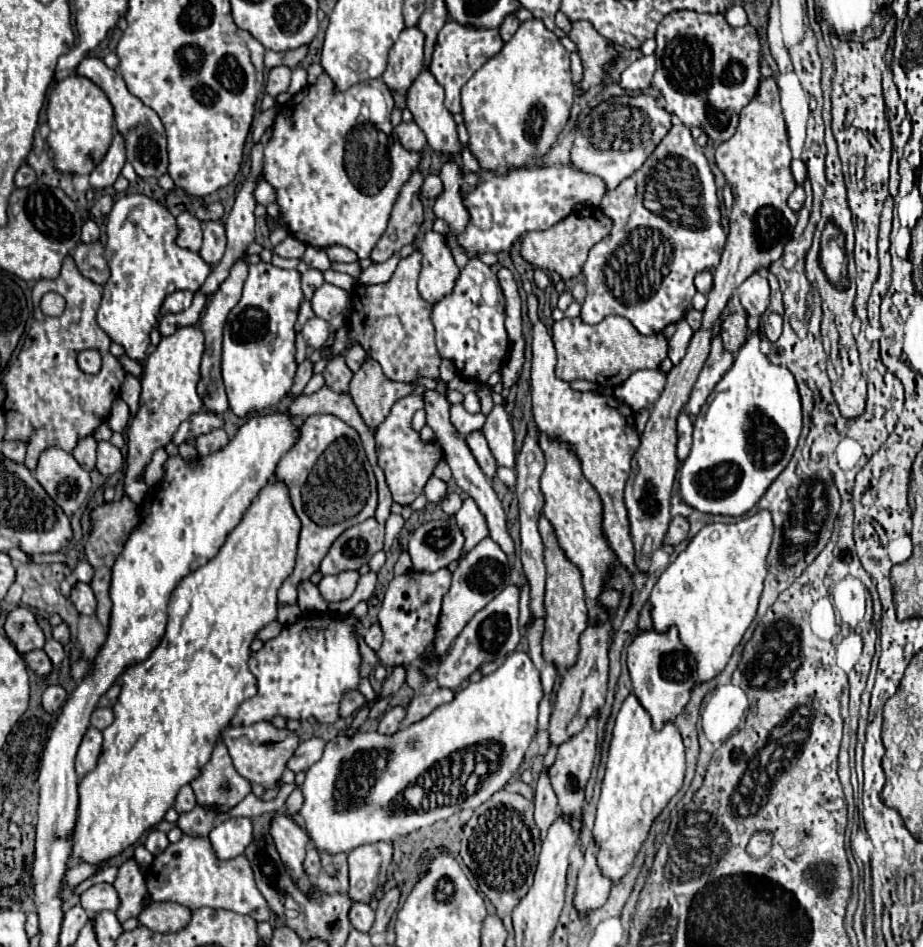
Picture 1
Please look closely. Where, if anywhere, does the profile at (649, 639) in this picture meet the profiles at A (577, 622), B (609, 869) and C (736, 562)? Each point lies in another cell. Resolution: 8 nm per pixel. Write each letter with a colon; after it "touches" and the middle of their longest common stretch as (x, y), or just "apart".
A: apart
B: touches (648, 712)
C: touches (684, 646)

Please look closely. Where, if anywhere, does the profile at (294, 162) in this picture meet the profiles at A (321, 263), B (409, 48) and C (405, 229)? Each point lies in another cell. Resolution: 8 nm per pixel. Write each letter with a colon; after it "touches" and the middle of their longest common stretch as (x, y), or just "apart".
A: touches (315, 247)
B: touches (384, 82)
C: touches (391, 212)

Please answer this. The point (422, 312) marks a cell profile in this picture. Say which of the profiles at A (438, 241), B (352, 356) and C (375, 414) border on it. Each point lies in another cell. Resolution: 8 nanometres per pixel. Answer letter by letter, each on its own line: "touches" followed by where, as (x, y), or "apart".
A: touches (417, 279)
B: touches (360, 344)
C: touches (385, 372)

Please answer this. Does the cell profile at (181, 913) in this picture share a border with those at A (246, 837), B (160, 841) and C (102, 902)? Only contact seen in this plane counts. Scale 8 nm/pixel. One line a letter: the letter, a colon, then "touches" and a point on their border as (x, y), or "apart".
A: apart
B: apart
C: apart

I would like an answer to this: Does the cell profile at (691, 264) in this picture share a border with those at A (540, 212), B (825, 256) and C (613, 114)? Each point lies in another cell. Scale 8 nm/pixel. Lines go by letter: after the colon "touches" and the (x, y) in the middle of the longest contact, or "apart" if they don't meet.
A: touches (602, 197)
B: apart
C: touches (643, 162)

